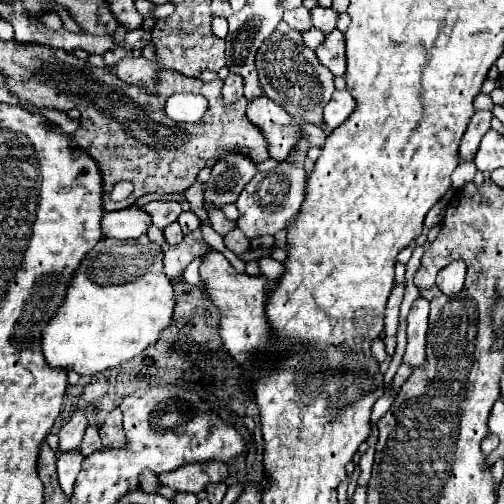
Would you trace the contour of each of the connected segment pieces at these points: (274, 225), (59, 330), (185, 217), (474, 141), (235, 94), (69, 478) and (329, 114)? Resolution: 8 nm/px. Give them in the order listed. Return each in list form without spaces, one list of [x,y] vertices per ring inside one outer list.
[[[301,123],[301,129],[305,131],[307,139],[301,143],[295,153],[281,163],[277,175],[267,175],[267,177],[253,177],[249,185],[241,191],[237,199],[237,209],[239,209],[239,221],[237,227],[243,231],[245,237],[255,239],[259,235],[275,235],[277,231],[285,229],[287,223],[293,221],[293,217],[299,213],[299,207],[303,203],[303,193],[305,193],[305,171],[303,171],[303,155],[307,155],[309,147],[323,147],[327,133],[321,127],[315,127],[311,123]]]
[[[147,235],[131,241],[113,241],[105,237],[87,253],[71,279],[63,305],[43,329],[43,355],[51,367],[73,369],[79,375],[101,373],[141,355],[147,347],[155,345],[173,321],[173,309],[175,293],[169,277],[163,273],[163,249],[149,241]]]
[[[183,211],[183,215],[179,217],[179,223],[183,227],[183,233],[189,233],[189,231],[193,231],[193,229],[197,229],[201,225],[193,211]]]
[[[477,111],[471,117],[471,123],[469,123],[469,127],[463,135],[461,147],[459,147],[459,161],[461,163],[471,163],[473,161],[483,135],[491,129],[491,117],[493,117],[491,111]]]
[[[229,73],[223,85],[223,101],[225,103],[235,103],[243,95],[243,81],[237,77],[237,73]]]
[[[75,449],[73,453],[59,453],[57,455],[57,475],[59,475],[59,483],[63,487],[63,491],[71,497],[73,491],[73,483],[77,473],[81,471],[81,461],[85,457],[81,455],[79,449]]]
[[[335,91],[331,101],[325,105],[325,127],[327,129],[335,129],[341,123],[345,123],[349,119],[349,115],[353,113],[353,109],[357,107],[357,103],[353,101],[353,95],[349,95],[349,91]]]

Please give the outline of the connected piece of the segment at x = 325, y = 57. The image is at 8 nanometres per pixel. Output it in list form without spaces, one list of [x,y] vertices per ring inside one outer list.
[[[335,29],[333,33],[327,35],[327,41],[325,45],[321,45],[317,51],[317,57],[319,61],[329,67],[329,71],[337,77],[337,75],[343,75],[345,73],[345,35]]]

